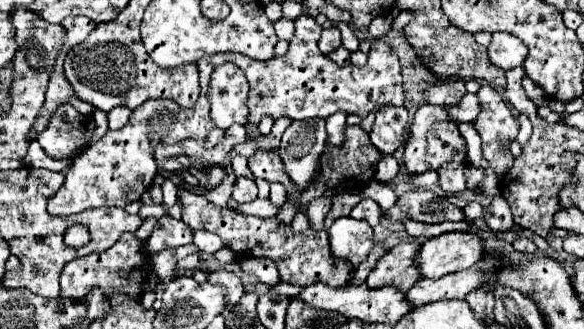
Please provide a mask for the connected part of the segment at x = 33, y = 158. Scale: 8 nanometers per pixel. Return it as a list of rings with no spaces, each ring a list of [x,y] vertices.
[[[33,141],[31,143],[31,147],[29,147],[29,153],[25,155],[25,165],[31,165],[31,167],[43,167],[43,169],[51,169],[51,171],[63,171],[69,163],[71,163],[71,159],[65,159],[65,161],[59,161],[59,159],[53,159],[53,157],[49,157],[41,147],[39,147],[39,143],[37,141]]]

